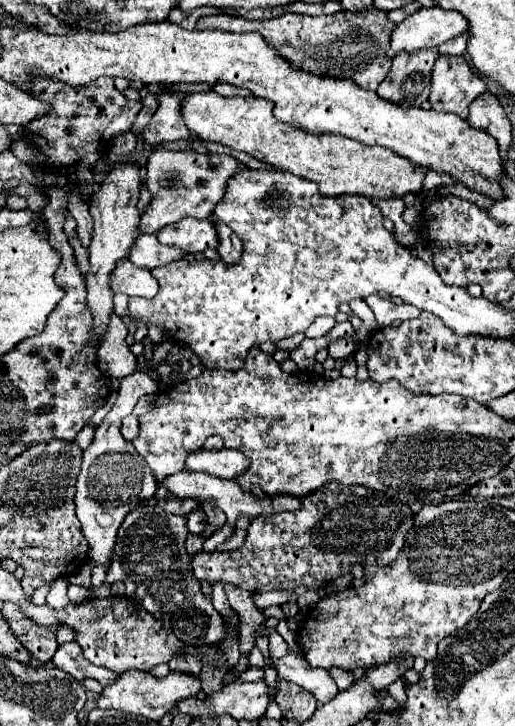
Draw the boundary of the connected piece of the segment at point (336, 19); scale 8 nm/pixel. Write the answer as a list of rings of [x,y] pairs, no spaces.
[[[368,7],[366,13],[356,15],[348,11],[338,11],[326,17],[308,17],[300,13],[284,13],[282,17],[274,17],[268,21],[248,21],[244,17],[231,17],[224,14],[206,15],[201,17],[196,25],[197,30],[219,29],[232,33],[260,33],[284,59],[304,67],[316,75],[330,75],[330,77],[344,77],[352,79],[360,87],[368,91],[376,91],[384,75],[388,75],[392,59],[386,57],[390,47],[390,33],[396,27],[388,21],[386,13]]]

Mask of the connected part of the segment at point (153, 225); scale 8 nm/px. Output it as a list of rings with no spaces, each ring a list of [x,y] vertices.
[[[152,149],[148,161],[148,191],[152,193],[152,201],[146,205],[144,213],[140,215],[140,233],[158,233],[170,223],[176,223],[178,219],[194,217],[194,219],[208,219],[216,207],[216,203],[224,197],[226,181],[240,169],[240,163],[230,155],[204,155],[190,149]]]

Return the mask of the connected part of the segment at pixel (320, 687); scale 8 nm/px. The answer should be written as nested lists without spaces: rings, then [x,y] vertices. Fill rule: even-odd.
[[[284,655],[280,659],[274,659],[274,667],[278,671],[278,677],[304,687],[316,697],[318,703],[328,703],[338,693],[338,687],[330,673],[326,669],[310,667],[304,655]]]

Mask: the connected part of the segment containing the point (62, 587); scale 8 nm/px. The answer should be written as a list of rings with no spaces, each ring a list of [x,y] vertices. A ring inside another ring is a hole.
[[[56,579],[54,581],[54,585],[52,585],[50,593],[48,593],[48,599],[46,599],[50,607],[60,609],[60,607],[64,607],[64,605],[70,603],[70,601],[66,601],[66,585],[68,585],[66,579]]]

